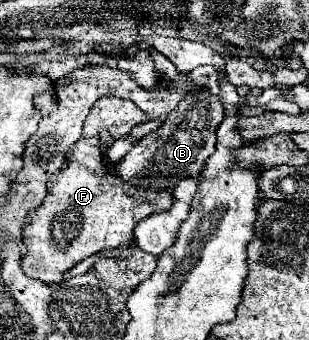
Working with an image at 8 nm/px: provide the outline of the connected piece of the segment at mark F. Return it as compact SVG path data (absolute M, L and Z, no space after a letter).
M112 94L102 96L92 106L84 122L82 138L68 150L62 168L48 176L44 202L32 210L24 222L24 244L28 246L28 254L22 258L22 270L26 276L38 278L44 284L60 284L64 272L80 260L106 248L130 246L134 242L134 226L142 218L172 206L172 190L138 190L134 184L120 180L112 172L114 166L104 160L100 130L106 130L112 140L120 140L130 136L134 126L144 122L148 122L148 116L144 116L140 108Z

